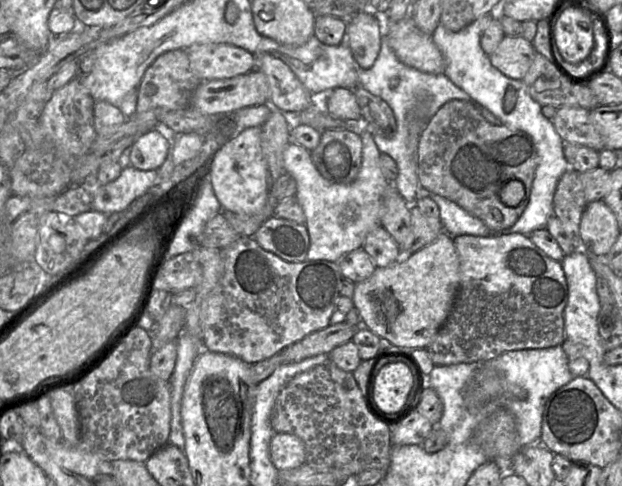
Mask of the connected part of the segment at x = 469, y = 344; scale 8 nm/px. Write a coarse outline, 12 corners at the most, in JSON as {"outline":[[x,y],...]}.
{"outline":[[520,233],[459,235],[434,365],[561,345],[560,262]]}

